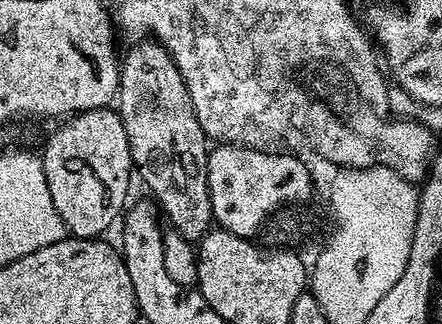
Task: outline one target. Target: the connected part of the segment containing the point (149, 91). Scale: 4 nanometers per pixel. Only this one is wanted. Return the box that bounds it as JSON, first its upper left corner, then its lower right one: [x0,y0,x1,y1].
[118,39,214,243]

